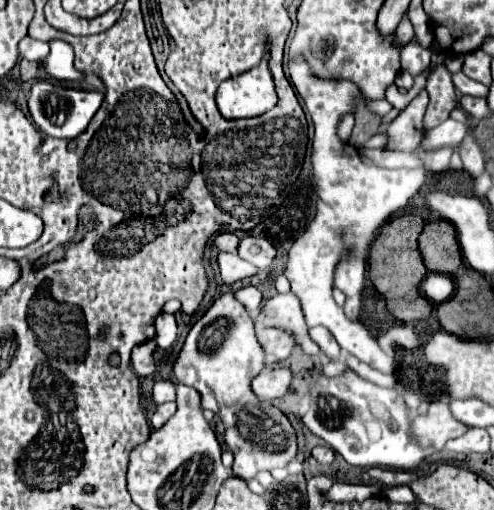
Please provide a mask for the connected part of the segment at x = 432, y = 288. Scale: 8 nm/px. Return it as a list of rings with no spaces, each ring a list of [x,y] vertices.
[[[429,272],[425,276],[425,280],[421,282],[421,290],[423,294],[435,302],[435,304],[441,304],[445,300],[449,300],[455,292],[455,286],[453,286],[453,280],[447,276],[447,274],[437,274],[437,272]]]

